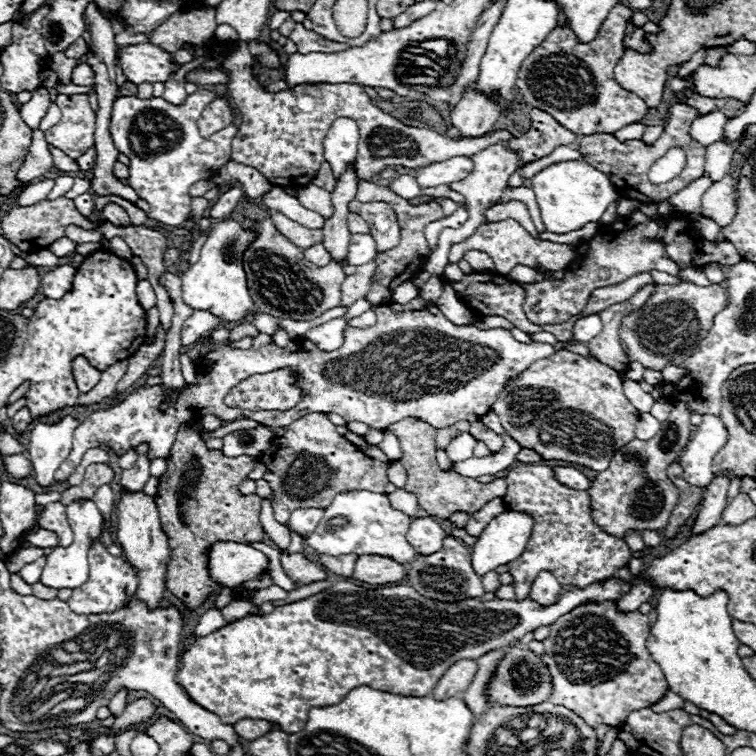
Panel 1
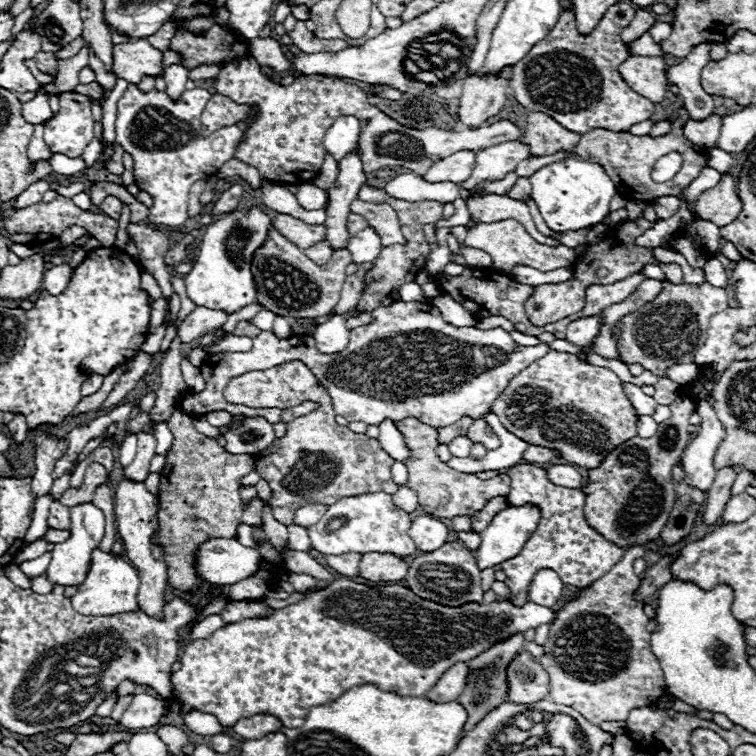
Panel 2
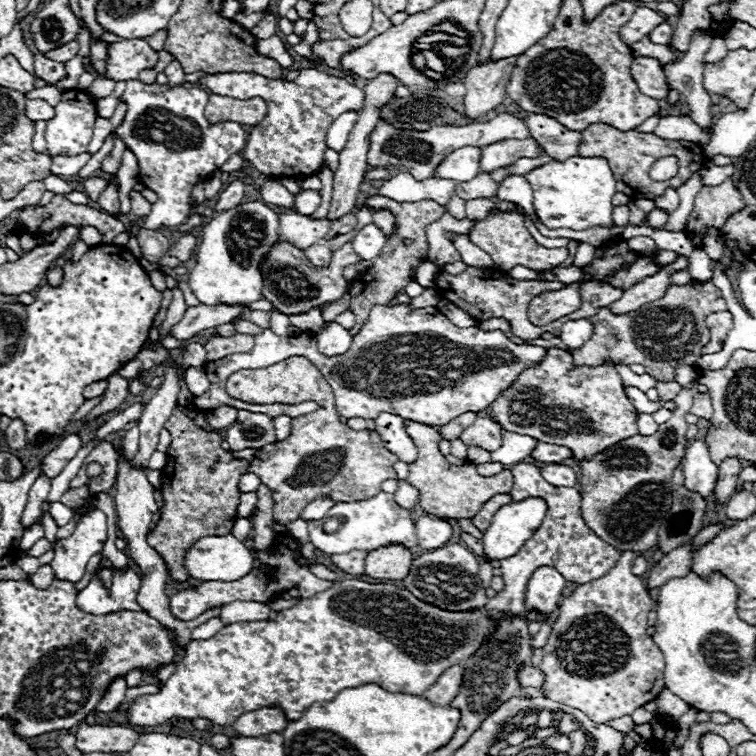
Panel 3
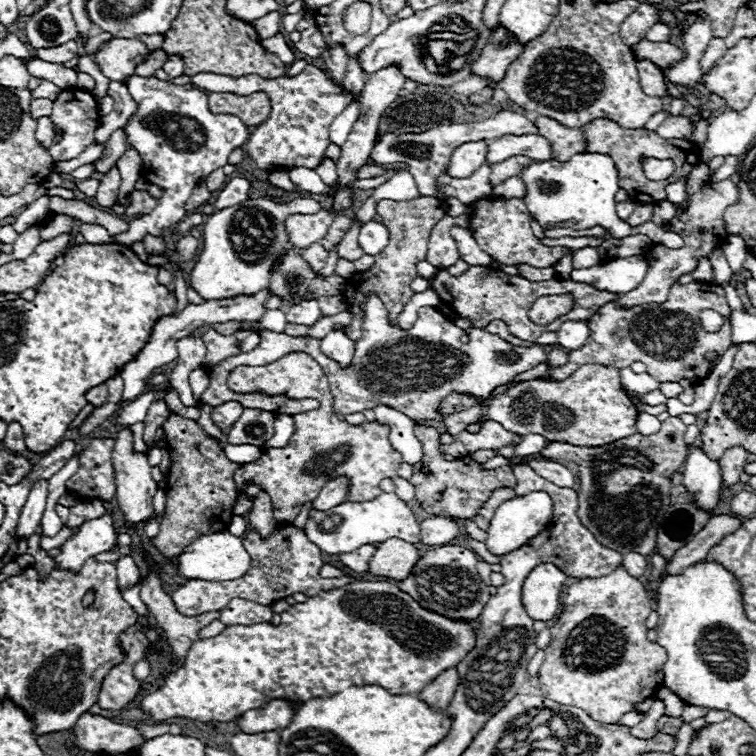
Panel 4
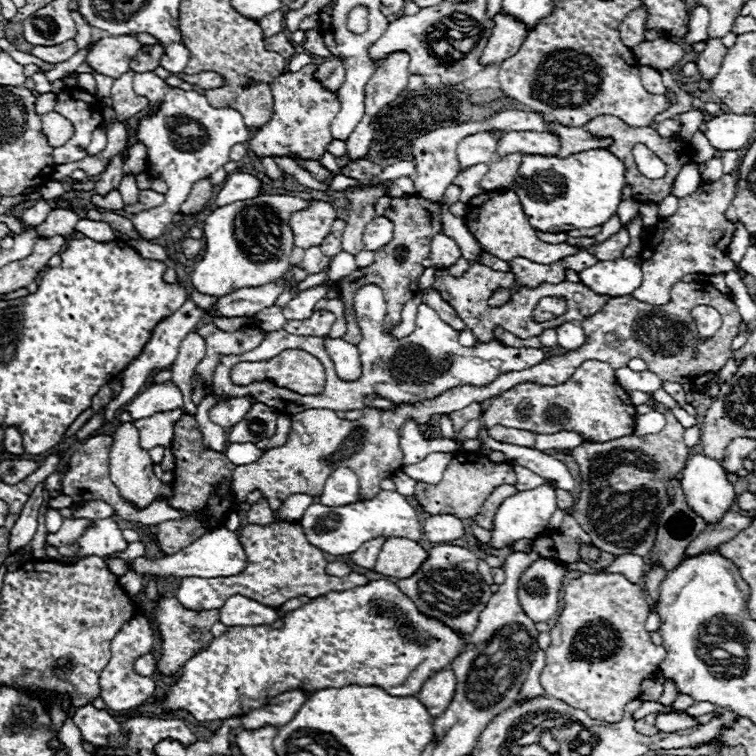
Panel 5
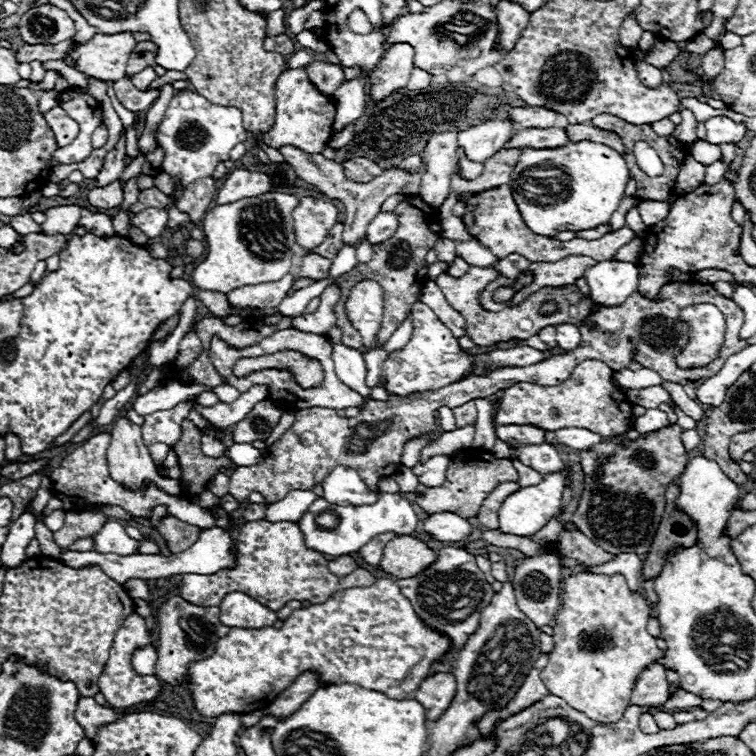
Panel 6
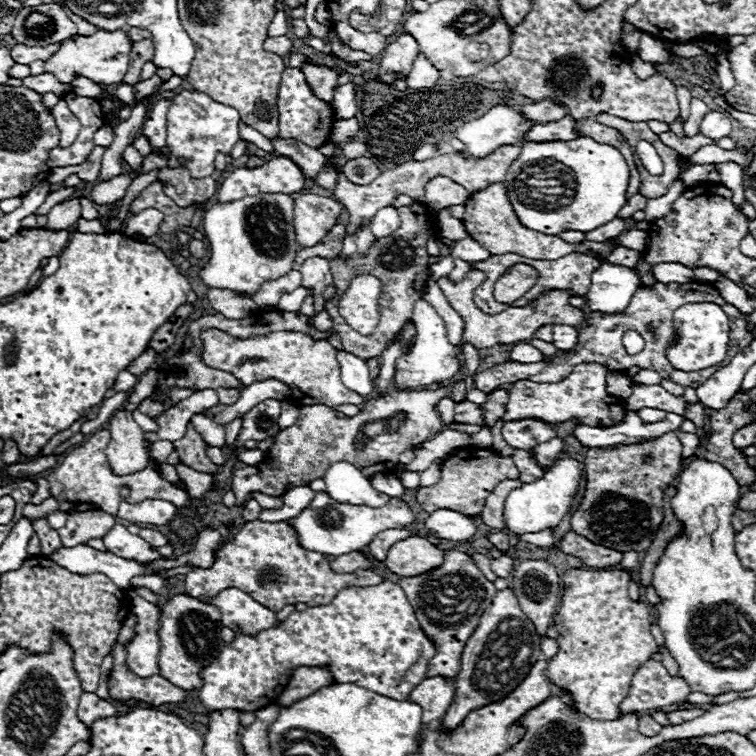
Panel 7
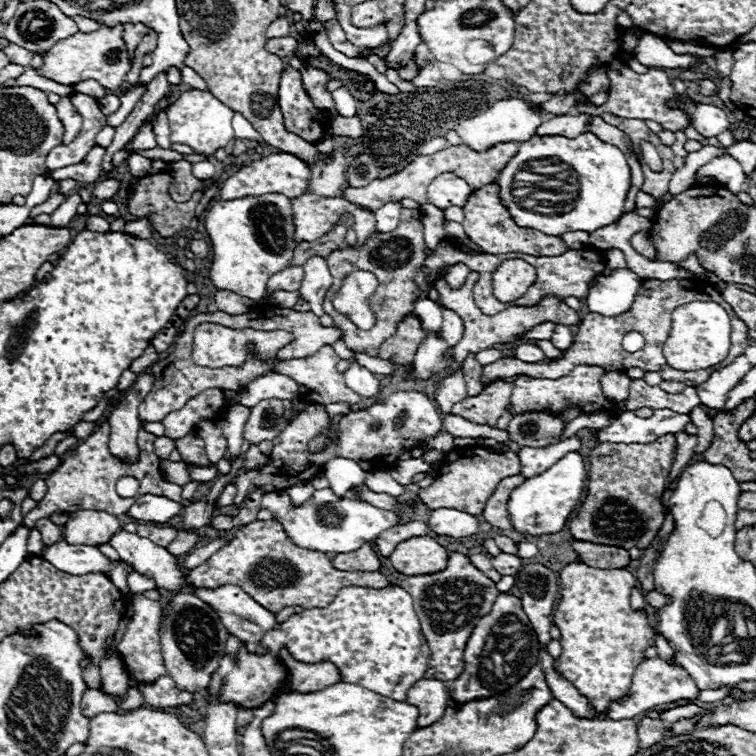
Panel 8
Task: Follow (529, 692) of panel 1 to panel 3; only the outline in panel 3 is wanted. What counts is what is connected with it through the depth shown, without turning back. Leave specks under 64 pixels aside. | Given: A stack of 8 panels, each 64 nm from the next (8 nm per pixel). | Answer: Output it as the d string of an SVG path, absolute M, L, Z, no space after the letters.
M524 664L518 670L518 682L522 688L542 688L544 686L544 674L540 668L532 668Z

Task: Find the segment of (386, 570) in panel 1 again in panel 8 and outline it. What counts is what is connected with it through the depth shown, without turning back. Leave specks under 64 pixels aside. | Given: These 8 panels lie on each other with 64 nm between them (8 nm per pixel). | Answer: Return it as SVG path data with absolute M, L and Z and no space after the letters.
M414 536L400 542L388 560L396 572L416 576L444 570L448 552L444 546L440 546L428 536Z

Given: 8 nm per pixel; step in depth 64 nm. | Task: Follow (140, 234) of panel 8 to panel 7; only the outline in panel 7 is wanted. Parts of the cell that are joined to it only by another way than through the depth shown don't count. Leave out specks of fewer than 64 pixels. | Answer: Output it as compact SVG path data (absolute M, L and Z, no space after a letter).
M144 210L144 212L132 216L132 220L128 222L126 234L136 234L138 232L138 234L150 238L150 236L158 234L162 220L164 220L164 214L160 210Z

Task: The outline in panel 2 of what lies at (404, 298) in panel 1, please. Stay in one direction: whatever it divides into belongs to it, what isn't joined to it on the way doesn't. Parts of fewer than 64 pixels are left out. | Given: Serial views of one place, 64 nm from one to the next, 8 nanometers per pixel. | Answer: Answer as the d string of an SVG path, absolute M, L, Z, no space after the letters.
M408 282L398 288L398 294L402 302L416 302L422 298L422 288L416 282Z

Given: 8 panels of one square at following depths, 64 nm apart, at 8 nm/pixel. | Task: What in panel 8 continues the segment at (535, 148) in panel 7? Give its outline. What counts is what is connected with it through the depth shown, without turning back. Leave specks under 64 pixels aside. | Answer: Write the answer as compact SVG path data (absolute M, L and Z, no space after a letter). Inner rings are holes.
M584 132L578 138L564 138L564 136L532 136L532 140L526 140L520 144L518 154L508 162L508 166L500 172L496 180L500 184L500 200L506 204L506 208L512 212L514 222L522 228L534 228L548 236L560 236L564 232L582 230L582 232L594 232L602 226L608 226L616 222L622 214L622 202L630 190L630 166L626 162L626 156L622 150L618 150L612 144L600 142L594 134ZM540 158L558 158L560 162L570 164L578 172L578 198L574 202L574 210L566 214L546 216L536 214L532 210L520 208L514 202L510 180L514 180L514 174L522 170L522 164L528 160L540 160Z

